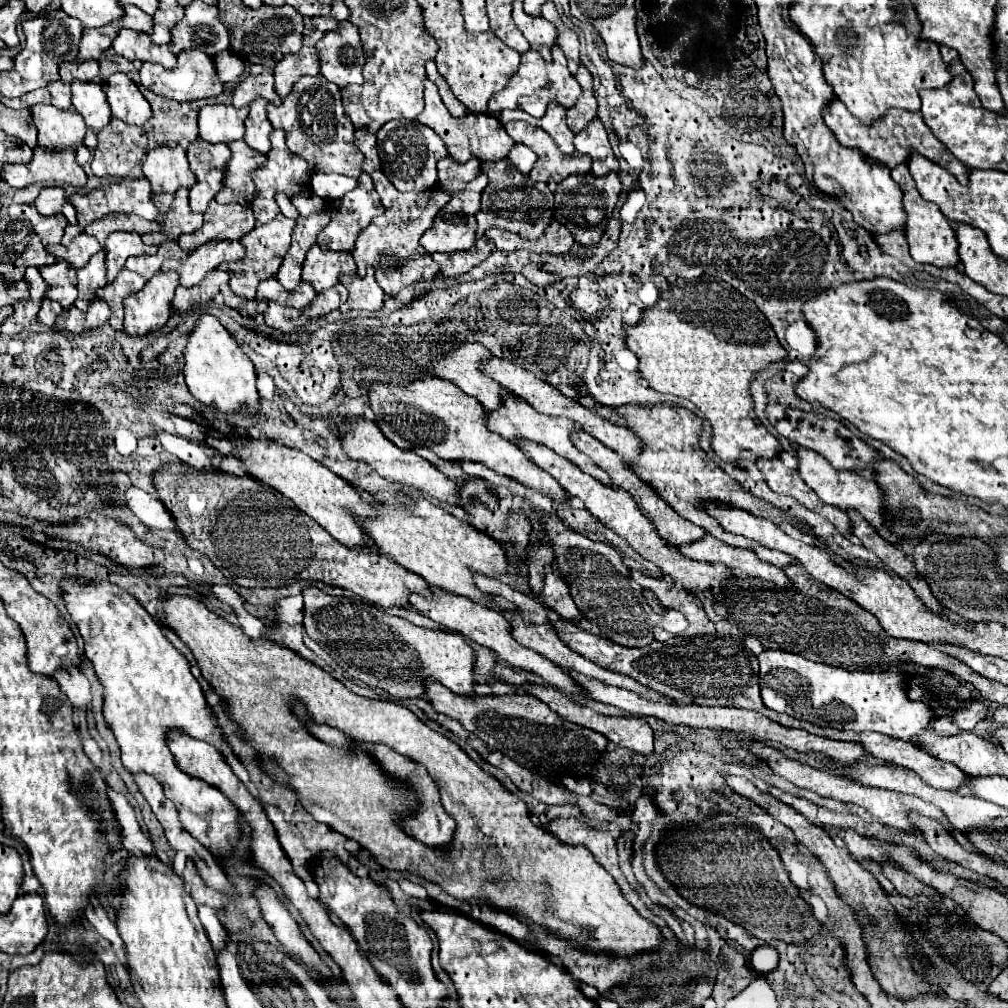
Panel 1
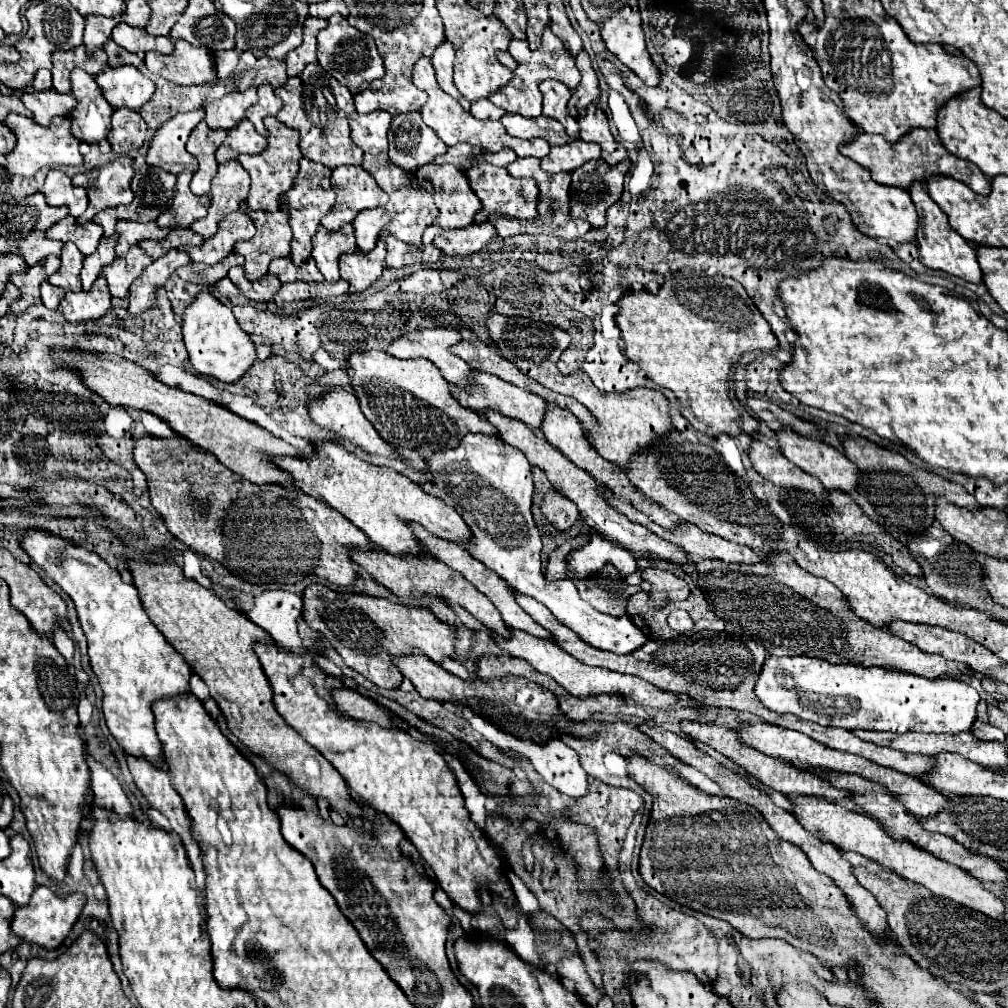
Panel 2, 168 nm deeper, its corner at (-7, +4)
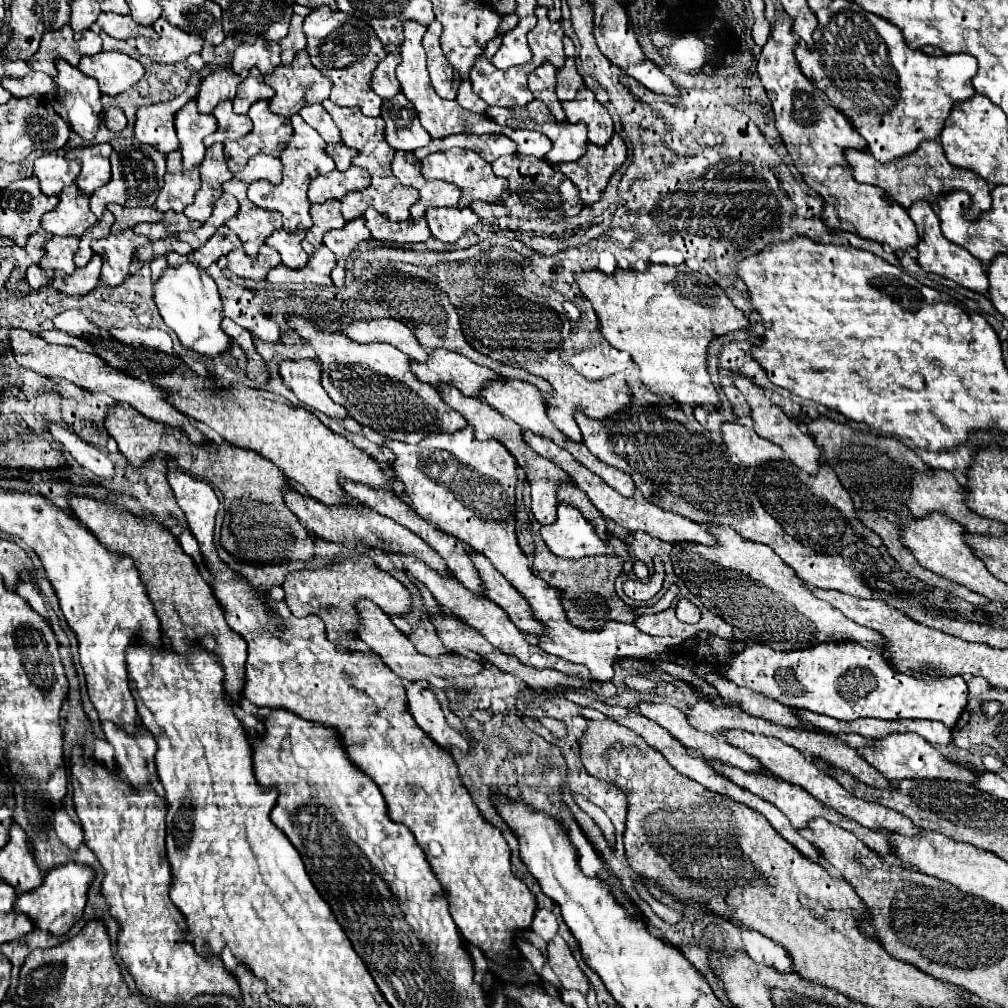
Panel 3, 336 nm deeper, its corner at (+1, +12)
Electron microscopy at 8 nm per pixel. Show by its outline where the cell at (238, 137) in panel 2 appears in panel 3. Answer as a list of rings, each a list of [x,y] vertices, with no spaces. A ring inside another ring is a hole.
[[[232,101],[220,103],[220,107],[216,107],[214,111],[214,117],[218,121],[218,129],[204,141],[206,147],[224,139],[242,139],[252,129],[252,121],[248,119],[248,115],[236,115],[232,111]]]

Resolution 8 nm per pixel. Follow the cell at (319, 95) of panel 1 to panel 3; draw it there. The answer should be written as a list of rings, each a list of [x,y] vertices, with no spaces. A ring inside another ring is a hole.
[[[300,51],[290,67],[280,67],[264,79],[276,91],[276,95],[270,99],[270,111],[286,117],[314,103],[310,97],[310,85],[316,85],[316,91],[320,91],[320,85],[332,85],[332,81],[312,65],[306,51]]]

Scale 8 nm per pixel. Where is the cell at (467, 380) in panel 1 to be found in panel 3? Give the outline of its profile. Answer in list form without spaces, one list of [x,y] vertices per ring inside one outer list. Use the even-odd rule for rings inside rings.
[[[384,317],[384,319],[372,319],[372,321],[356,321],[350,325],[342,327],[342,333],[358,343],[390,343],[394,347],[398,347],[400,351],[404,351],[408,357],[412,357],[414,361],[428,361],[428,351],[418,343],[414,331],[392,317]]]

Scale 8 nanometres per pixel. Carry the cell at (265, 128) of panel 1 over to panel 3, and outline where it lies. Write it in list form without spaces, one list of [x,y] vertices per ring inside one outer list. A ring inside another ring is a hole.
[[[252,69],[250,75],[244,79],[244,83],[240,83],[240,91],[236,93],[234,103],[234,111],[238,115],[246,115],[248,109],[252,107],[252,103],[260,101],[260,99],[270,99],[274,95],[272,87],[268,87],[264,83],[264,77],[260,75],[260,71]]]

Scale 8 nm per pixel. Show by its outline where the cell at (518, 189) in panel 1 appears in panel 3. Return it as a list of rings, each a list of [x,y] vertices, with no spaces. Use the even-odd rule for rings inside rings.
[[[448,149],[448,151],[438,151],[432,155],[426,155],[422,159],[422,175],[426,179],[444,179],[448,183],[456,183],[462,191],[462,199],[458,203],[460,209],[468,207],[472,201],[486,201],[486,203],[502,203],[510,197],[508,183],[498,183],[498,177],[492,173],[490,163],[486,163],[480,155],[474,151],[464,151],[464,149]]]

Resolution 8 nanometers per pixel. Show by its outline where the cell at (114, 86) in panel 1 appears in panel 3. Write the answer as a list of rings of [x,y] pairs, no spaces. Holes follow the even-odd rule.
[[[102,51],[92,57],[82,57],[78,69],[94,77],[100,91],[110,97],[128,91],[144,77],[144,67],[120,51]]]

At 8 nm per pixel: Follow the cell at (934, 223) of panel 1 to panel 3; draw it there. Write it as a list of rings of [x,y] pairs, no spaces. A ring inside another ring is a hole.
[[[916,201],[910,209],[908,209],[908,215],[912,217],[916,229],[918,229],[918,265],[924,269],[924,271],[930,271],[930,273],[938,273],[938,275],[944,275],[952,281],[956,281],[958,285],[966,287],[966,289],[972,289],[976,293],[982,293],[986,295],[988,291],[988,277],[986,277],[986,271],[982,267],[982,263],[970,255],[970,251],[966,251],[964,247],[944,239],[942,231],[940,231],[940,219],[938,215],[934,213],[932,205],[928,201]]]

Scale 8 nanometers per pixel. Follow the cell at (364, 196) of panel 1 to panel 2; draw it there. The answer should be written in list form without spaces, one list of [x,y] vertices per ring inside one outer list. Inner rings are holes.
[[[336,167],[330,183],[336,193],[336,203],[322,219],[322,225],[330,231],[338,231],[344,223],[352,223],[362,209],[372,209],[388,201],[388,195],[362,167]]]

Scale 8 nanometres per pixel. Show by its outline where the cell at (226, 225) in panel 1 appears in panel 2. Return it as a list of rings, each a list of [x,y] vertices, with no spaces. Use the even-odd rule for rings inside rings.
[[[238,161],[232,163],[220,163],[218,171],[212,179],[212,205],[208,209],[208,215],[204,219],[198,219],[190,225],[190,229],[204,239],[216,235],[218,223],[224,215],[232,211],[242,211],[240,201],[246,199],[250,189],[250,176],[244,167],[240,167]]]

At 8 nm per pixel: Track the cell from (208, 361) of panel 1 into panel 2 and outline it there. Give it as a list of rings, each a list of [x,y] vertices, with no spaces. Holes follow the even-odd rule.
[[[208,289],[200,291],[192,303],[182,313],[182,335],[186,343],[186,351],[190,355],[190,363],[202,375],[214,377],[218,381],[236,381],[244,375],[256,361],[254,343],[250,337],[238,327],[232,311],[218,301]]]

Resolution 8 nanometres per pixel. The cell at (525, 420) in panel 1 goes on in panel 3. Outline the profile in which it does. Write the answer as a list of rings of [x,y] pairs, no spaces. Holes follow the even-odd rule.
[[[446,349],[432,351],[432,359],[428,363],[412,363],[414,375],[428,385],[454,385],[468,397],[482,399],[482,391],[490,381],[496,381],[498,375],[492,369],[476,365],[468,357],[460,353],[452,353]]]

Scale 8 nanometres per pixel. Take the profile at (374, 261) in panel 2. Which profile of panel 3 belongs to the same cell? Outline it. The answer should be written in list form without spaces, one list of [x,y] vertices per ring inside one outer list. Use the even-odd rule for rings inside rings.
[[[358,217],[348,221],[342,229],[328,231],[324,235],[324,245],[336,255],[336,267],[332,271],[332,281],[336,287],[344,287],[346,281],[346,261],[350,259],[352,251],[360,249],[362,243],[370,239],[370,229],[366,227],[366,219]]]

